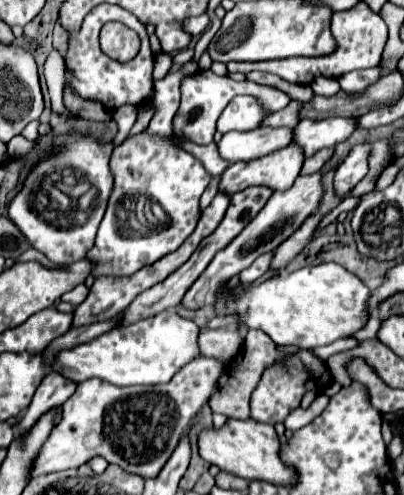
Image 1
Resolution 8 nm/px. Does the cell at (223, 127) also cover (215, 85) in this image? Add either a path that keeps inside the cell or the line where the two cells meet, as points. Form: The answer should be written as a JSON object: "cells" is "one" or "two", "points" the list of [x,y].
{"cells":"two","points":[[217,130],[217,122],[221,117],[222,111],[237,96],[247,95],[255,97],[255,100],[258,100],[258,103],[267,114]]}

